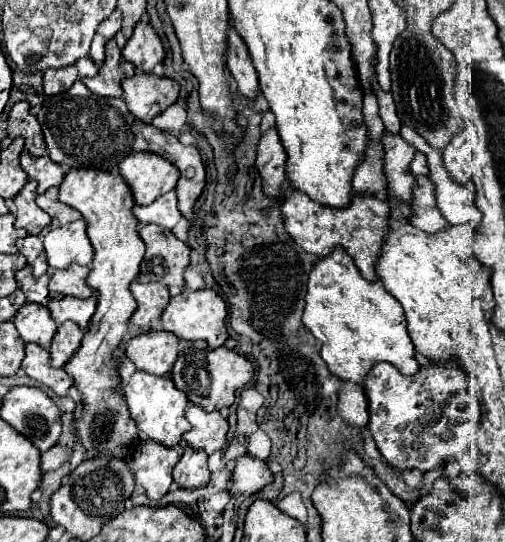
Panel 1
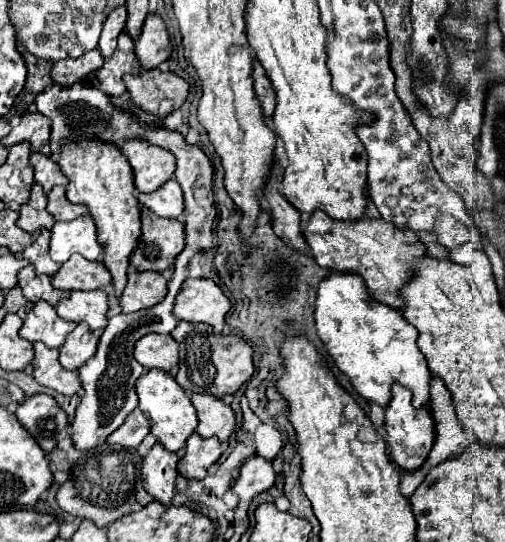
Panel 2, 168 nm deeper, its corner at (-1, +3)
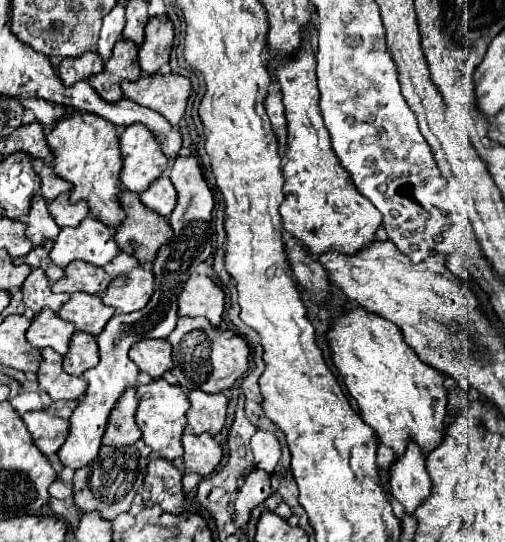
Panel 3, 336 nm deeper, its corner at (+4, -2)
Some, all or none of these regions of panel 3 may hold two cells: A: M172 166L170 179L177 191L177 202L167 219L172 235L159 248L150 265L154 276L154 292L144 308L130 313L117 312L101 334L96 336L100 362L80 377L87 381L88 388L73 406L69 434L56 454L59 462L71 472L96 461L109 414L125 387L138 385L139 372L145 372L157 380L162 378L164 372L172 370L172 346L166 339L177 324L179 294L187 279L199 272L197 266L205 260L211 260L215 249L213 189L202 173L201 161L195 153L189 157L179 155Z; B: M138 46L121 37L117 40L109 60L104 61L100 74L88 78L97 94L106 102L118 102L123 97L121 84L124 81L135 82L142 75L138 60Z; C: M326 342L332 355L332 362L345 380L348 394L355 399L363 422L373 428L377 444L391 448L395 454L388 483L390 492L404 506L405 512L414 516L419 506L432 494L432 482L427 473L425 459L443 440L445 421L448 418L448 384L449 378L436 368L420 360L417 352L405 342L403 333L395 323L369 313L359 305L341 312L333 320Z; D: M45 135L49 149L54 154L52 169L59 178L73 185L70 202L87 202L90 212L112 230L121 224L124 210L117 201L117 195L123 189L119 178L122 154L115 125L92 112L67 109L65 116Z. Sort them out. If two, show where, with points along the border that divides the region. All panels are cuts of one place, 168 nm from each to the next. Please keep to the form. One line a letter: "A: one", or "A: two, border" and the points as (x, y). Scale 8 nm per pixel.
A: two, border (165, 339), (141, 339), (130, 348), (128, 356), (140, 370)
B: one
C: two, border (425, 457), (411, 440), (406, 445), (402, 454), (395, 459)
D: one

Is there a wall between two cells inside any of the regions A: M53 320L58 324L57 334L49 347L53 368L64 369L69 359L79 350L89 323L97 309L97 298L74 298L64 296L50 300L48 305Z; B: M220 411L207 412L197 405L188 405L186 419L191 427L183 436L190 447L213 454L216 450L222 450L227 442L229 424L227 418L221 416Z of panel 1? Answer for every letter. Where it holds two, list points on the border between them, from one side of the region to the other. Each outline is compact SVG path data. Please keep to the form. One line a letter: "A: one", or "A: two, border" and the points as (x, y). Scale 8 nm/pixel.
A: two, border (58, 325), (65, 320), (71, 320), (85, 331)
B: one

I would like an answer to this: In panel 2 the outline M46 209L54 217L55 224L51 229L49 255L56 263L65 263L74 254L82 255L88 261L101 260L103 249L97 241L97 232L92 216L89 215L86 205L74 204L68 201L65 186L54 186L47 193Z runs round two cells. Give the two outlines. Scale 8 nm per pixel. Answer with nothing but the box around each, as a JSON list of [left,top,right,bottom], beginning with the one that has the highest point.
[[46,186,89,222],[49,215,103,263]]

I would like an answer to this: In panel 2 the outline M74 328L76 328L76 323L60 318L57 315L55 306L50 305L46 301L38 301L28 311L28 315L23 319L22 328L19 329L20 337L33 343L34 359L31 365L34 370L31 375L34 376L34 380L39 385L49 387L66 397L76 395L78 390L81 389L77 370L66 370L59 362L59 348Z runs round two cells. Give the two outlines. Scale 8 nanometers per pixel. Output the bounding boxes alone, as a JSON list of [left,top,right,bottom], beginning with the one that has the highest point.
[[19,301,76,348],[32,342,81,397]]

